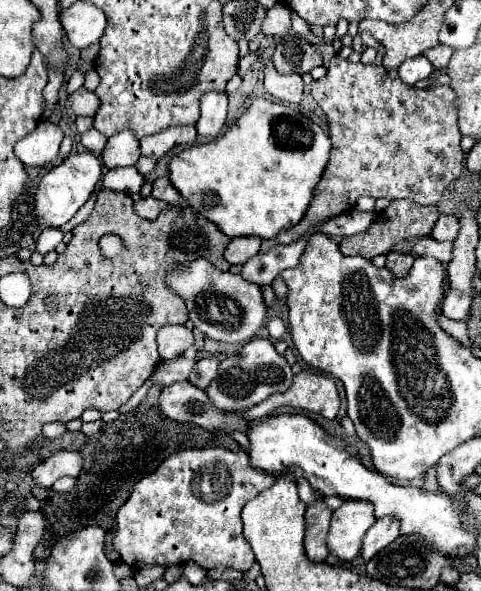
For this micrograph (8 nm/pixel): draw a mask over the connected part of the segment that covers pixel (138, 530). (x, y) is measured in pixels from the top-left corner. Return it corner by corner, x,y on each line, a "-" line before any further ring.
225,447
209,449
183,449
169,455
153,473
141,477
129,499
117,511
117,535
113,547
121,553
121,559
131,567
143,565
179,565
195,561
203,569
229,567
247,573
255,563
251,545
243,537
241,509
243,505
259,495
263,489
273,485
273,475
265,475
249,465
249,457
243,449
229,451

